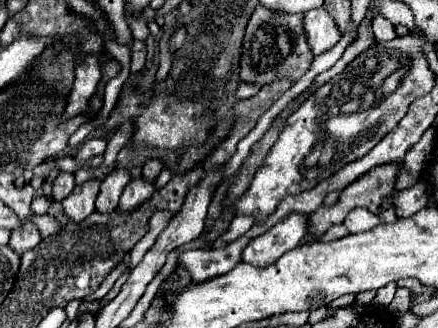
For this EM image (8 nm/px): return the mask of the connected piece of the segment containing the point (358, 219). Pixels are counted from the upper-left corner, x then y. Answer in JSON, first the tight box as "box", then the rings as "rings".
{"box":[343,208,381,234],"rings":[[[355,208],[355,210],[347,216],[347,220],[345,220],[343,224],[349,228],[351,234],[357,234],[357,232],[363,232],[363,230],[371,230],[371,228],[375,228],[379,222],[381,222],[379,216],[371,214],[367,208]]]}

